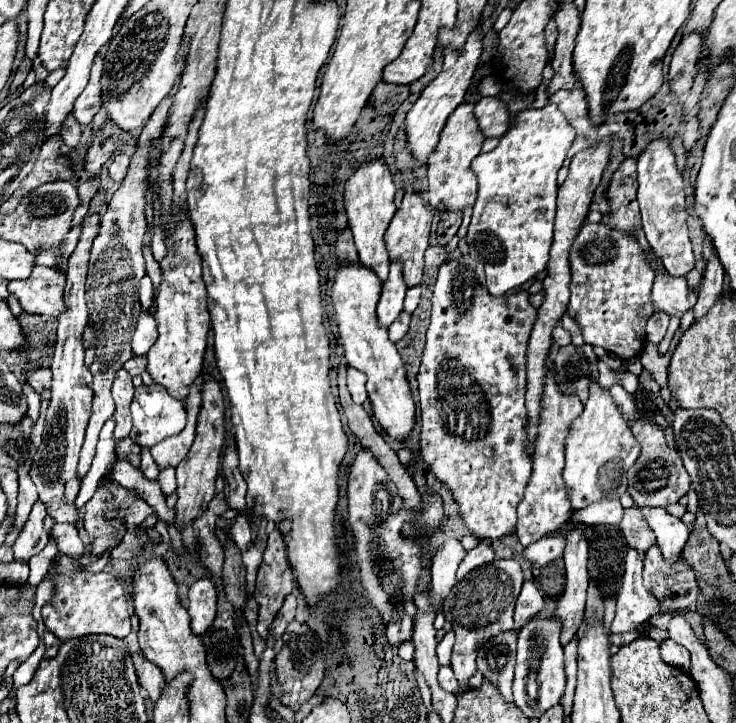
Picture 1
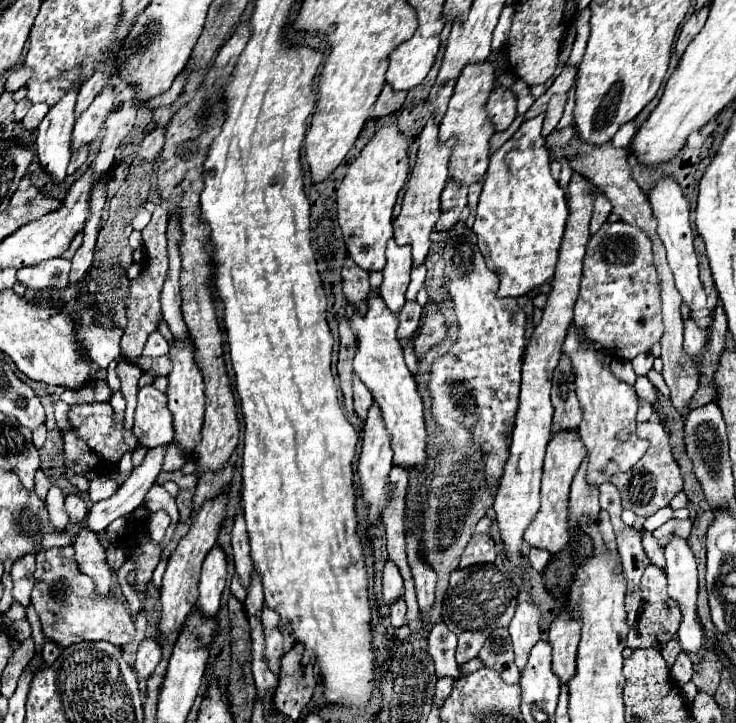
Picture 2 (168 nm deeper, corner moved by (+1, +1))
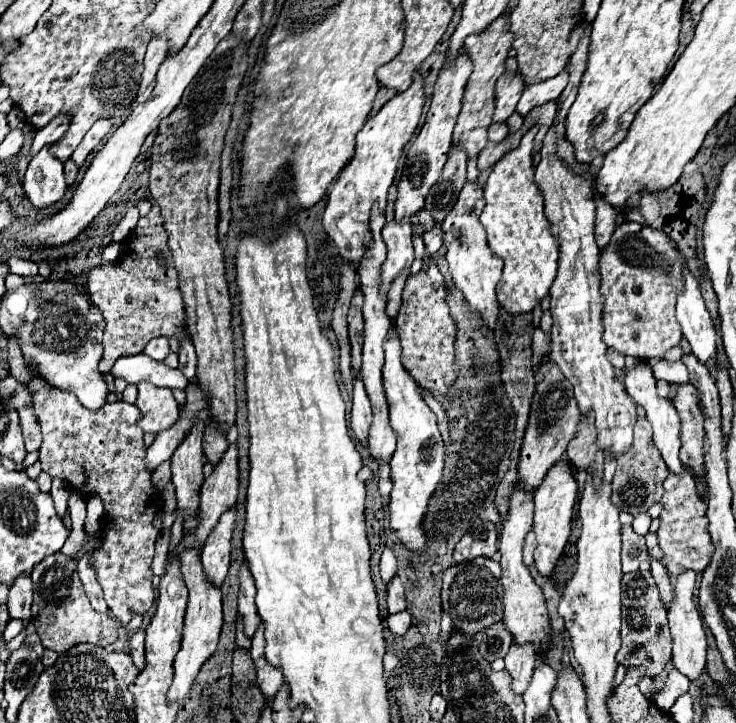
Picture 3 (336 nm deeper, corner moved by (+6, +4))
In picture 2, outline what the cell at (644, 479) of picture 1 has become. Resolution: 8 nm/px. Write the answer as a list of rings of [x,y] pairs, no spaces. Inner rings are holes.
[[[650,419],[646,423],[638,423],[636,433],[640,439],[646,439],[650,443],[646,455],[626,473],[622,475],[614,475],[612,483],[618,487],[620,495],[622,495],[622,505],[624,509],[634,511],[638,517],[650,517],[654,515],[658,509],[666,507],[672,497],[676,493],[682,491],[682,475],[680,475],[680,467],[676,463],[676,459],[672,457],[672,449],[668,443],[668,433],[664,431],[662,423],[656,419]]]

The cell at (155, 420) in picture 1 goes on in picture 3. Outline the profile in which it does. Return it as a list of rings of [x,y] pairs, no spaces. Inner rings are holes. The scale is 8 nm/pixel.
[[[139,382],[137,388],[139,398],[135,404],[143,414],[143,418],[139,420],[143,432],[159,434],[177,422],[179,404],[175,402],[173,392],[169,388],[159,388],[149,382]]]

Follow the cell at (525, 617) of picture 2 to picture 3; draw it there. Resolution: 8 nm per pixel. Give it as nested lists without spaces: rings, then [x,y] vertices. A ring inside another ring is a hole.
[[[513,644],[509,654],[505,656],[505,670],[511,674],[511,690],[515,694],[523,694],[531,682],[535,670],[535,652],[533,648]]]

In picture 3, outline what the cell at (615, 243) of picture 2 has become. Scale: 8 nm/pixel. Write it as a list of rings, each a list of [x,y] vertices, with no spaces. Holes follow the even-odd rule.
[[[637,222],[619,224],[615,228],[613,240],[605,248],[605,252],[601,252],[599,272],[601,272],[601,294],[605,296],[603,338],[609,348],[647,362],[651,358],[663,358],[667,350],[679,346],[683,332],[675,318],[675,304],[677,294],[683,290],[683,262],[677,246],[665,232],[659,232],[651,226],[643,226]]]

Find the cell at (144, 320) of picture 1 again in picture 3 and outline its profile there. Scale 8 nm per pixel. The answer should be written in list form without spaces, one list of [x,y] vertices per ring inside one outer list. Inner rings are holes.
[[[157,338],[157,340],[151,340],[145,350],[143,350],[149,358],[157,360],[157,362],[163,362],[167,358],[167,354],[171,352],[169,350],[169,340],[167,338]]]

